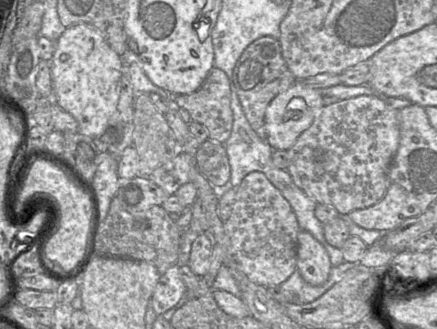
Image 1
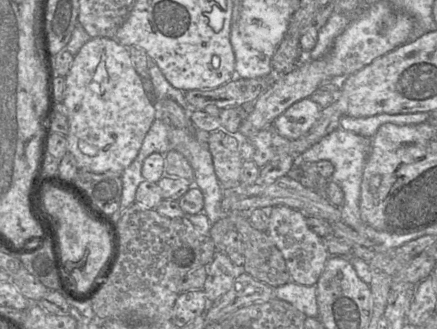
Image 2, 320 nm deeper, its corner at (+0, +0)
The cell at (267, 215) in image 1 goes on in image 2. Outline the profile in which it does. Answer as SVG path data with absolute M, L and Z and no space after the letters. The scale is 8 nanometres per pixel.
M274 206L269 210L269 224L266 233L282 253L290 278L304 286L315 286L327 259L330 257L324 241L306 223L307 216L288 206Z

